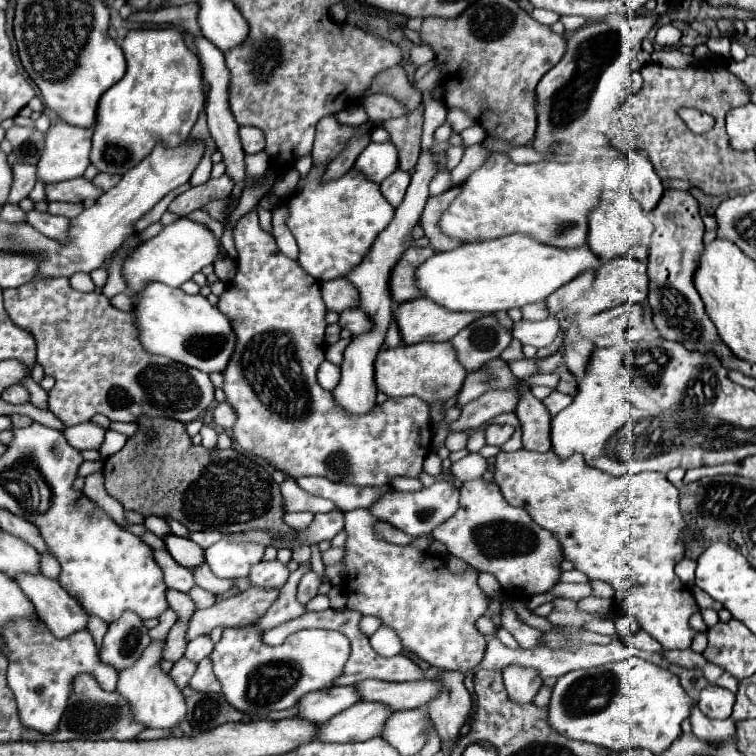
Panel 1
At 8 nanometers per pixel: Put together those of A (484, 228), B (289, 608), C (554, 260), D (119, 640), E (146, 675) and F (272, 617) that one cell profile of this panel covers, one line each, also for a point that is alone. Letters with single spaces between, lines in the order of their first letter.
A
B F
C
D
E

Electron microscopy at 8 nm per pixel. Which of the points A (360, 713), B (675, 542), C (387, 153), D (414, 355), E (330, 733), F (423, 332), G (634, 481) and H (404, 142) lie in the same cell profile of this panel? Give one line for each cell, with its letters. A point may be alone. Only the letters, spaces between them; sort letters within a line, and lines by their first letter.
A E
B G
C
D
F
H

